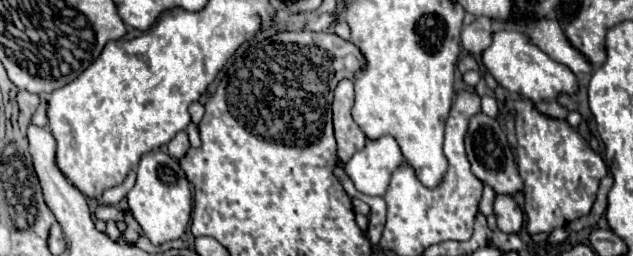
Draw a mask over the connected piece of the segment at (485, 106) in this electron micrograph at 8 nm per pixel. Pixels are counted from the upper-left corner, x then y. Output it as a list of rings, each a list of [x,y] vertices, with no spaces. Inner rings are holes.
[[[488,94],[482,96],[482,112],[492,116],[492,118],[498,116],[498,102],[496,102],[494,96],[488,96]]]

